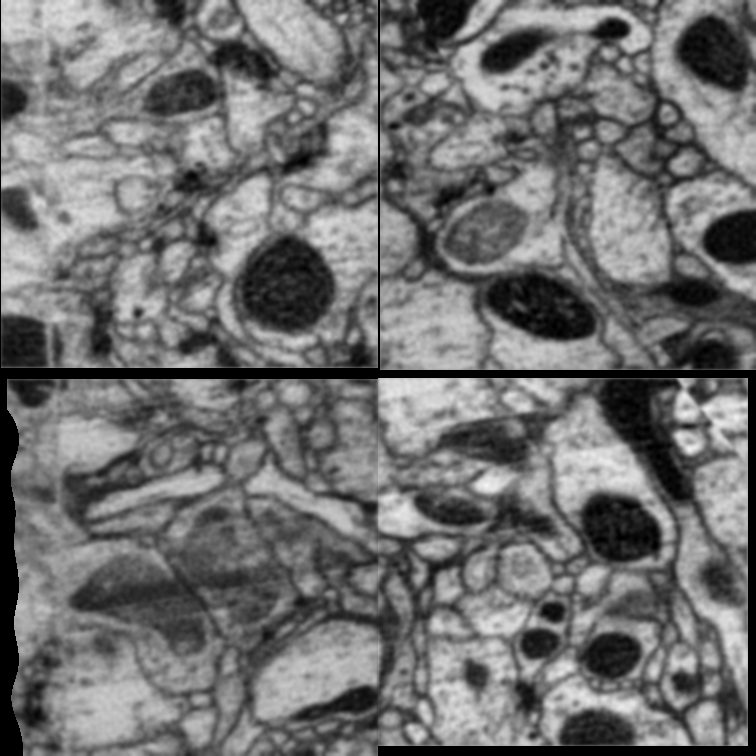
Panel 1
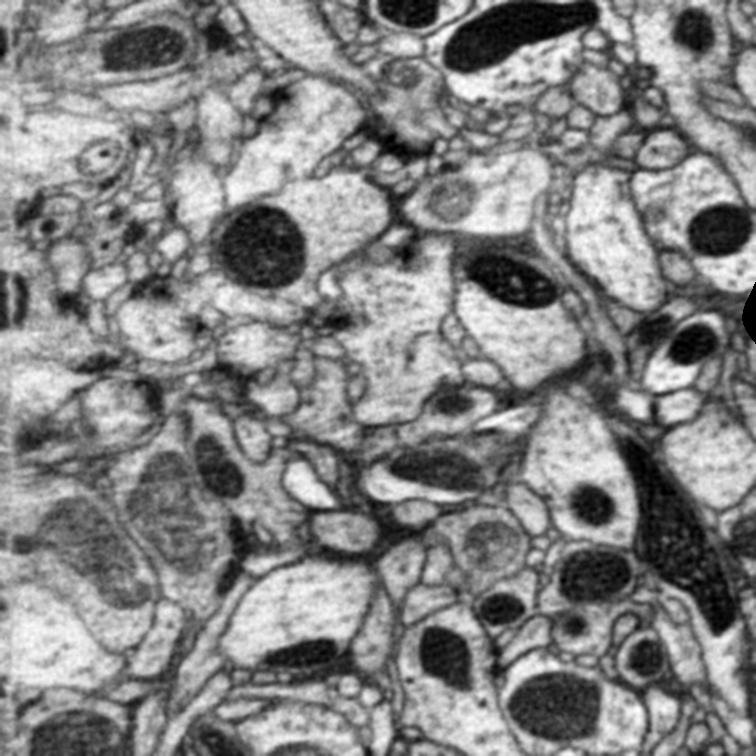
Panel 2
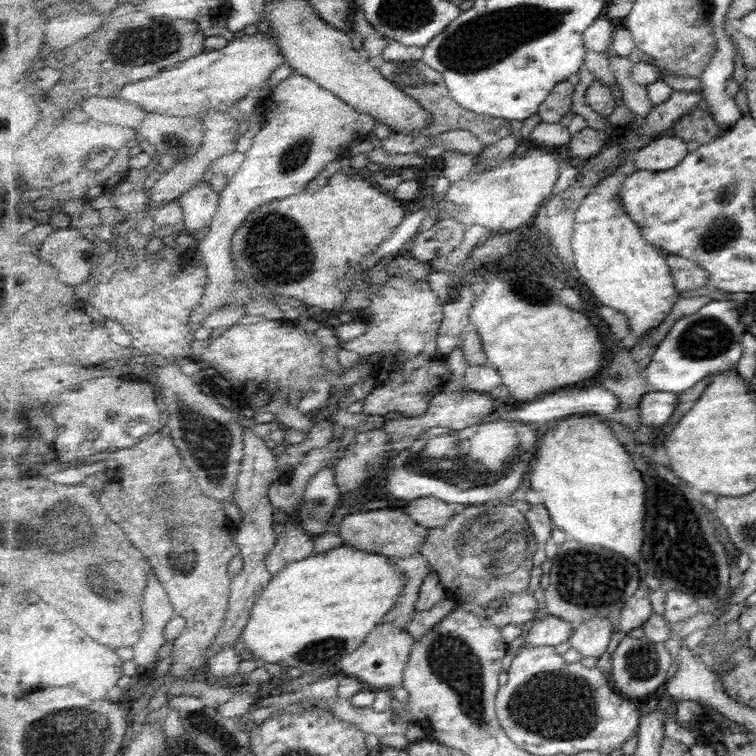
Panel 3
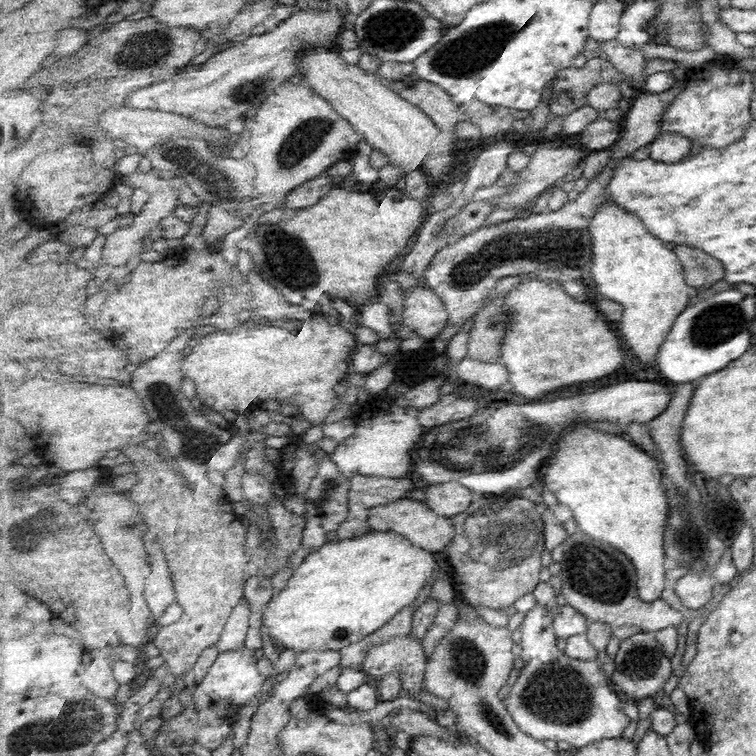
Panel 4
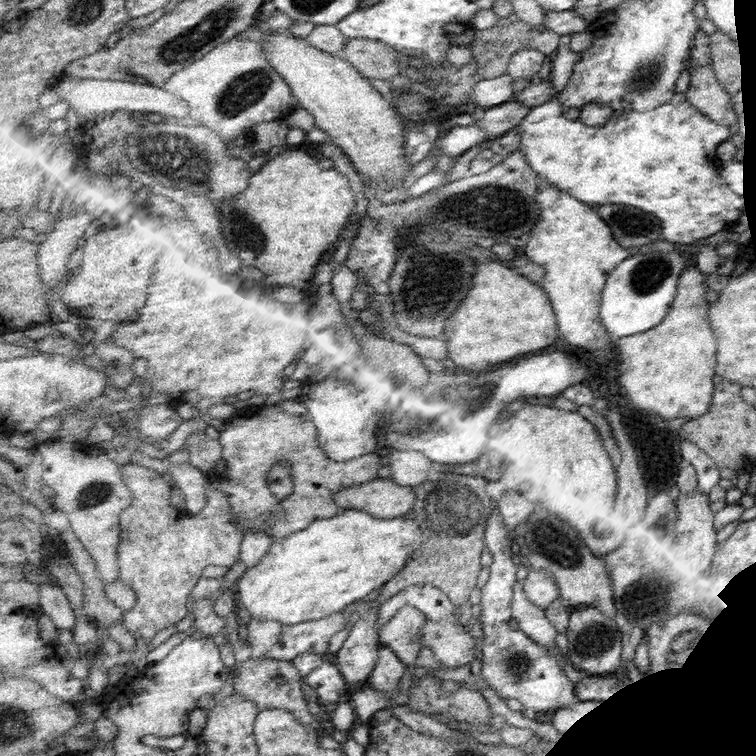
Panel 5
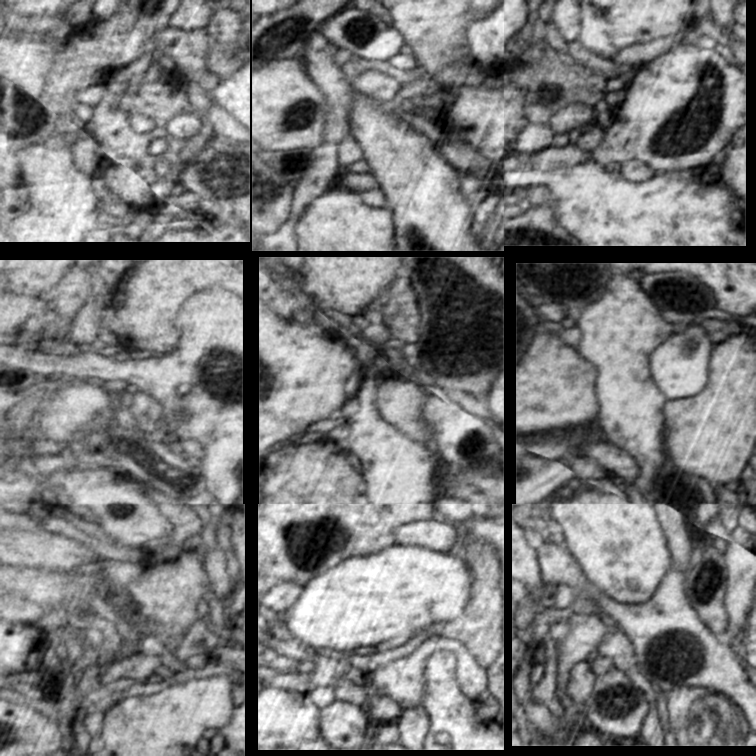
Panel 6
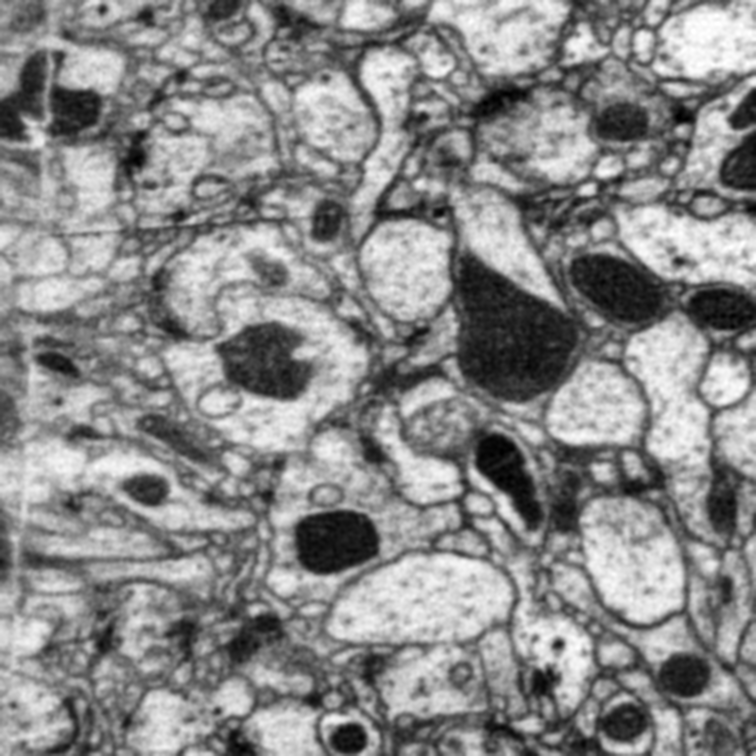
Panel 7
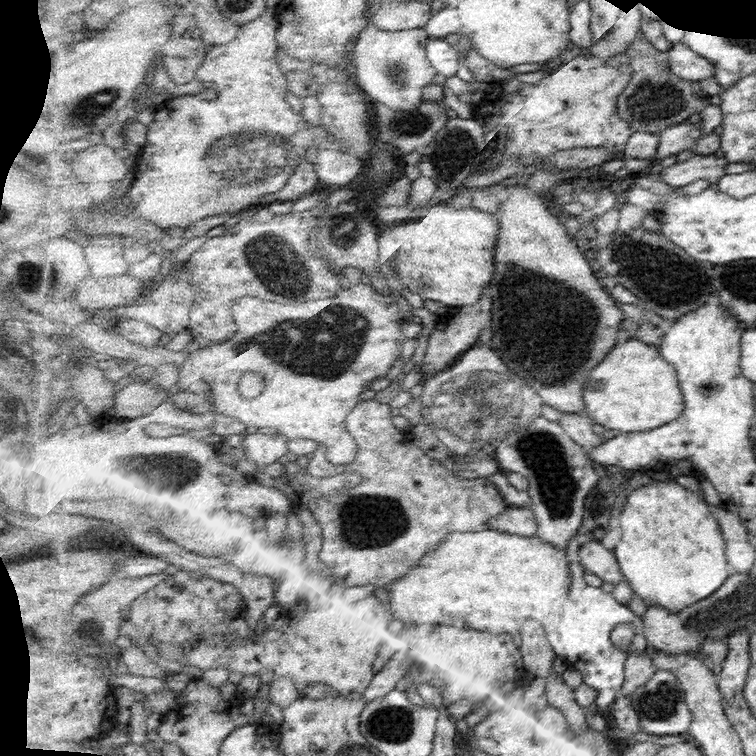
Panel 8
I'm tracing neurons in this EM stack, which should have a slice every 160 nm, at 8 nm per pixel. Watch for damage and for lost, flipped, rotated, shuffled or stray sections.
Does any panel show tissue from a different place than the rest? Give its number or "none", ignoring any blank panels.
none

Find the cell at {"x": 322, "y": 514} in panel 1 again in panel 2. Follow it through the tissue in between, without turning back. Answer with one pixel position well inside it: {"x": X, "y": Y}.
{"x": 301, "y": 480}

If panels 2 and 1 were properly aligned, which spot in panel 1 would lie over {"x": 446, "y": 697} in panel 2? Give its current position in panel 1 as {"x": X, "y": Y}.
{"x": 486, "y": 730}

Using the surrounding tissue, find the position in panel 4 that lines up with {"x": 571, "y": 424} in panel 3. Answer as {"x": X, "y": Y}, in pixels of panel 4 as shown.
{"x": 577, "y": 415}

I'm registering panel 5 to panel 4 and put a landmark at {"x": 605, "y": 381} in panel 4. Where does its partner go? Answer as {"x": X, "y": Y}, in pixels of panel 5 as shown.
{"x": 540, "y": 343}

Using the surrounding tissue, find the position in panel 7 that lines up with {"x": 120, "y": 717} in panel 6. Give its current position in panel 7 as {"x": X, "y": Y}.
{"x": 144, "y": 708}

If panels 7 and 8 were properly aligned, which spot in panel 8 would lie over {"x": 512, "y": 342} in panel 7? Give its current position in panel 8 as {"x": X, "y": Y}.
{"x": 543, "y": 322}

